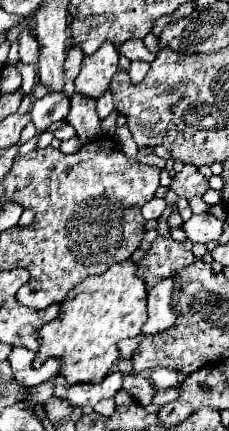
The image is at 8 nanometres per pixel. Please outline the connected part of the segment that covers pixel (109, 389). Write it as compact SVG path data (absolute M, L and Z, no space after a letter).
M110 372L102 382L98 384L74 384L68 386L66 378L62 374L56 374L52 380L54 396L66 400L70 406L94 406L100 400L114 398L114 394L122 388L122 372Z

